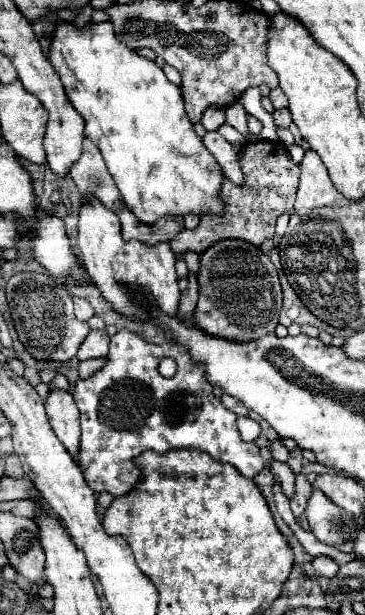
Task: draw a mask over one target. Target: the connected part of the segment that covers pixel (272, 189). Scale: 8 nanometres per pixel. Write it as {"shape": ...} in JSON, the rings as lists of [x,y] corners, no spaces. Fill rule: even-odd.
{"shape":[[[249,143],[241,157],[241,169],[245,173],[245,185],[237,187],[225,179],[221,197],[225,201],[225,215],[221,217],[201,217],[201,223],[193,231],[181,231],[173,241],[169,241],[175,255],[185,255],[187,251],[205,253],[209,245],[221,239],[241,239],[251,245],[261,245],[263,239],[275,235],[275,221],[283,213],[293,213],[293,201],[299,185],[299,165],[291,161],[287,149],[281,143]]]}

